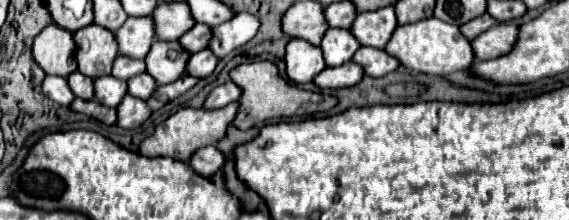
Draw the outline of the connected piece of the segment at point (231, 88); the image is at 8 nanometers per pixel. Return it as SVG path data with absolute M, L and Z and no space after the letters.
M228 81L228 83L212 89L212 93L204 101L204 107L206 109L216 109L216 107L224 107L224 105L228 105L232 101L238 101L238 99L240 99L240 87L236 87L232 81Z

